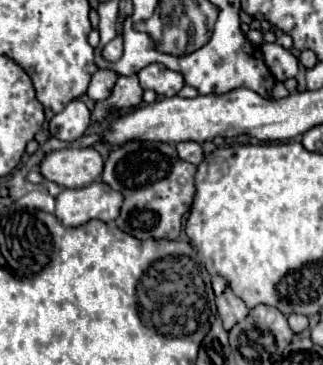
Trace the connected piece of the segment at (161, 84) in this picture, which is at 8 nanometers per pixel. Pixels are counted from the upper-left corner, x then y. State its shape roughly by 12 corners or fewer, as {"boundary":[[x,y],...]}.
{"boundary":[[148,65],[140,73],[142,89],[174,97],[184,77],[164,65]]}

